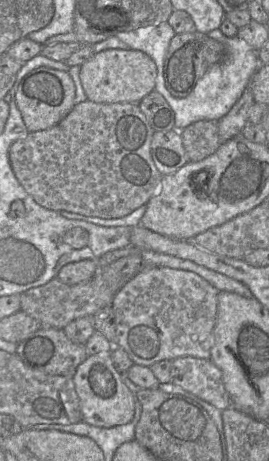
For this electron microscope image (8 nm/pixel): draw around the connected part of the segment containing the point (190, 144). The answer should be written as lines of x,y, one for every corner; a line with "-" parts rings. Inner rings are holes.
199,120
179,132
190,162
210,156
223,143
215,120

